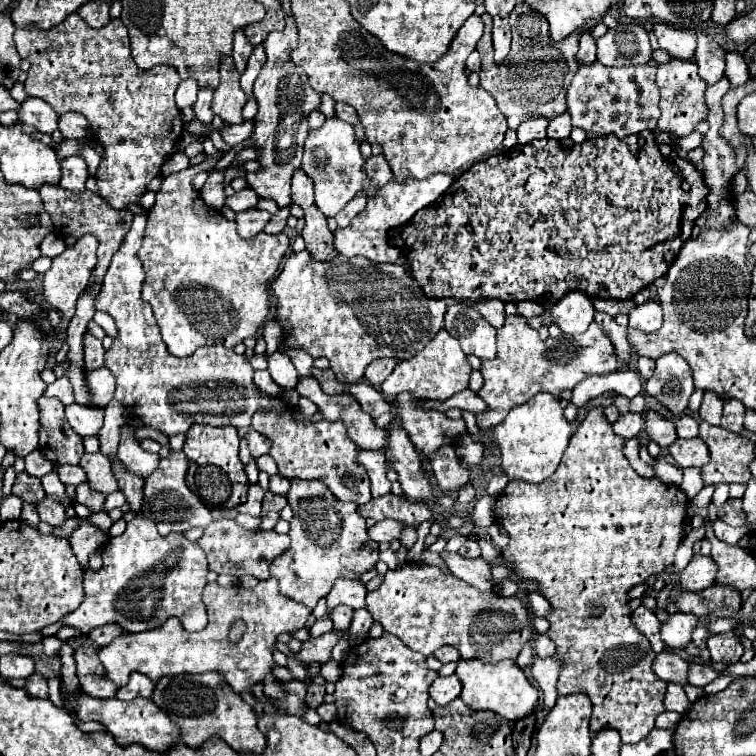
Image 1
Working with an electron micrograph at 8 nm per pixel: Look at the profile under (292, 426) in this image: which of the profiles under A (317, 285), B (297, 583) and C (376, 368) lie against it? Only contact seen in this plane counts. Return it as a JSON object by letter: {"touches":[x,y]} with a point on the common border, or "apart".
{"A":"apart","B":{"touches":[326,488]},"C":"apart"}

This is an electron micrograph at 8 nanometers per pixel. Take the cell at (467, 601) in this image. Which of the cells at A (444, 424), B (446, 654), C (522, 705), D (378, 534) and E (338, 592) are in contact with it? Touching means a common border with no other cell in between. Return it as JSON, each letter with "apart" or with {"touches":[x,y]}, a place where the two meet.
{"A":"apart","B":{"touches":[452,646]},"C":{"touches":[487,662]},"D":"apart","E":{"touches":[365,600]}}

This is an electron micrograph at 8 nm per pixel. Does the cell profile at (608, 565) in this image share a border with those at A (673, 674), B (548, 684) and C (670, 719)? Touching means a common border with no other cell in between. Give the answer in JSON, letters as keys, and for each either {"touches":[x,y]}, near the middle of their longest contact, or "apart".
{"A":{"touches":[654,671]},"B":{"touches":[558,673]},"C":{"touches":[657,716]}}

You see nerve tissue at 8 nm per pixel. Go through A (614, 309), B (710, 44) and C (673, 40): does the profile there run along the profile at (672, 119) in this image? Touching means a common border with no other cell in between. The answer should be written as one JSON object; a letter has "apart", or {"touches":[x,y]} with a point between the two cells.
{"A":"apart","B":{"touches":[699,74]},"C":{"touches":[682,59]}}

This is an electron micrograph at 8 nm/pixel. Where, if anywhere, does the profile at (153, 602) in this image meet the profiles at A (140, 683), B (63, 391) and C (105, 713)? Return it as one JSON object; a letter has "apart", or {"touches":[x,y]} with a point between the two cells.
{"A":"apart","B":"apart","C":"apart"}

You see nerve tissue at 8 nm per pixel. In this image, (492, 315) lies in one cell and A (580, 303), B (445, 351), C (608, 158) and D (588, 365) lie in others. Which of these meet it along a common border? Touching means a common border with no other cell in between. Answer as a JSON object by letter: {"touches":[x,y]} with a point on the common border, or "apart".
{"A":"apart","B":"apart","C":{"touches":[490,298]},"D":{"touches":[503,324]}}

